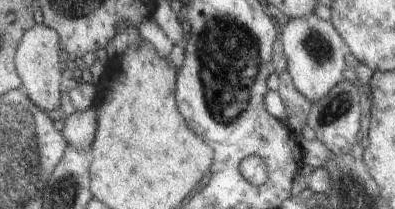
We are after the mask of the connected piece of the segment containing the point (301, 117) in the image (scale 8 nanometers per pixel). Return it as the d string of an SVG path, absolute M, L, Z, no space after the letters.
M287 70L281 72L278 76L279 90L277 93L281 97L286 110L285 125L290 129L292 134L301 135L312 102L293 86Z

